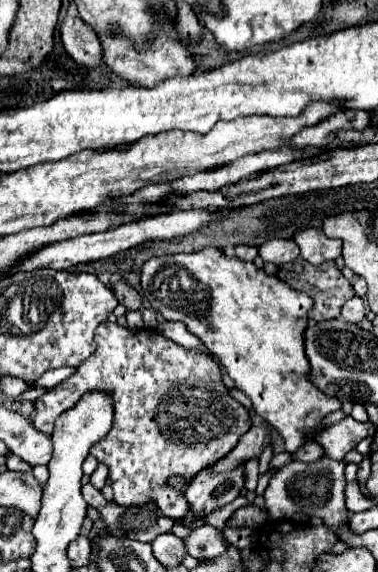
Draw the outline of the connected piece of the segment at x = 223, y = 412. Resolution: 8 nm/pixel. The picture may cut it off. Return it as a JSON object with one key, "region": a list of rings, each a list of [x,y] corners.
{"region":[[[105,322],[95,330],[95,352],[77,368],[73,376],[63,380],[59,386],[45,392],[35,400],[33,424],[43,434],[51,436],[55,418],[73,408],[75,402],[89,390],[109,390],[113,394],[115,420],[109,434],[91,448],[91,456],[109,468],[109,480],[115,490],[115,502],[119,506],[137,506],[153,501],[163,512],[163,516],[179,520],[189,514],[190,504],[184,492],[171,489],[167,481],[173,476],[193,478],[199,470],[211,466],[213,462],[227,456],[239,442],[239,438],[251,428],[251,416],[243,404],[239,404],[221,380],[221,368],[211,354],[199,350],[187,350],[173,340],[165,338],[161,332],[151,330],[129,330],[119,324]]]}

